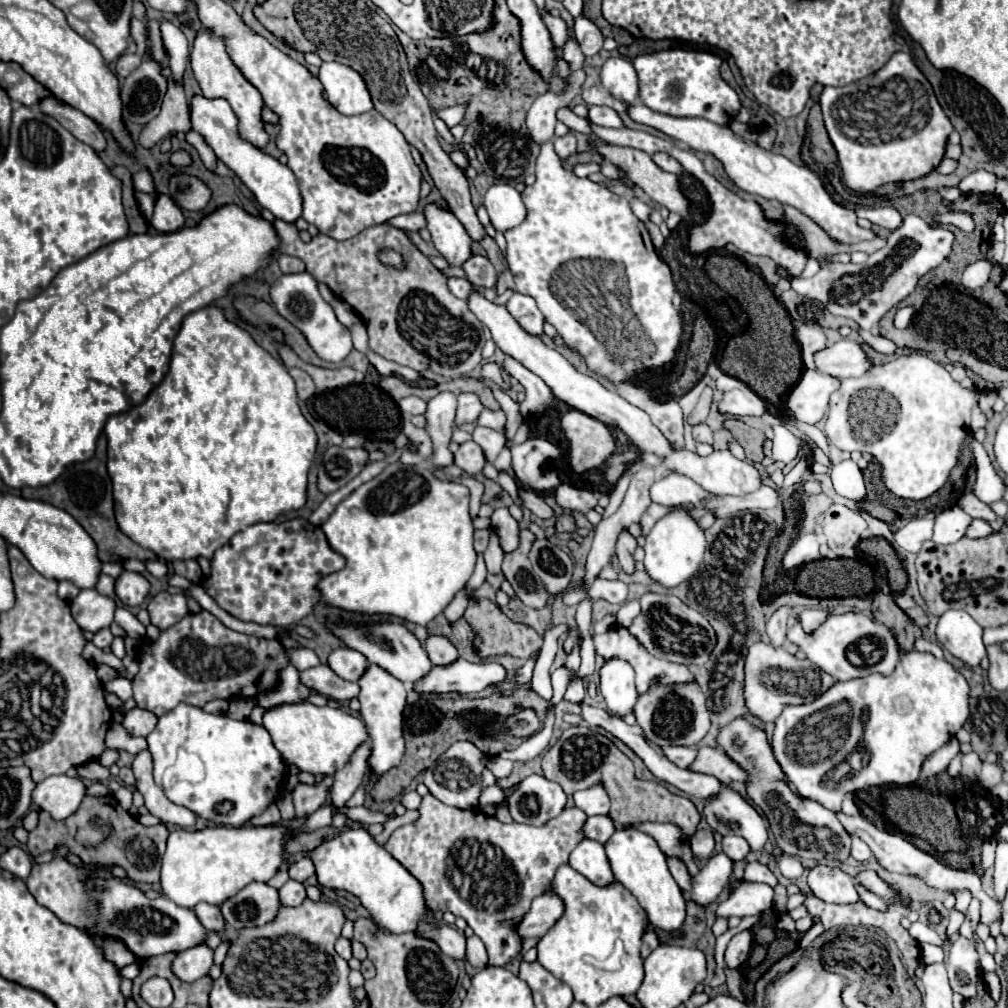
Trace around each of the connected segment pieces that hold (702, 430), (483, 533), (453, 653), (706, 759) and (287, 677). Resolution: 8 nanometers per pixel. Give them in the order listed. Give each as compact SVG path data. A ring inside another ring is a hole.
M697 424L693 426L693 438L697 442L705 442L705 444L713 444L713 432L707 424Z
M491 528L475 530L475 550L477 550L477 554L485 552L487 544L489 544L489 536L491 536Z
M429 636L425 648L427 648L427 654L429 654L433 666L447 666L459 658L457 648L443 636Z
M701 746L701 748L695 748L695 752L697 752L697 758L689 766L689 770L715 776L725 786L735 780L741 780L741 782L745 780L743 770L739 770L739 766L735 766L735 762L731 762L731 758L727 758L725 754L719 754L719 750L715 750L711 746Z
M285 666L279 672L279 686L273 692L257 694L253 700L255 700L255 704L269 708L269 706L283 704L283 702L303 702L309 694L311 694L311 690L305 684L301 684L297 668Z

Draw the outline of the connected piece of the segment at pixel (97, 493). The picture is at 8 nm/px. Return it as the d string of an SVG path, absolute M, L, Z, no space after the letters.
M101 436L95 456L87 462L81 464L71 464L53 484L41 486L41 488L23 488L21 496L27 500L41 500L47 504L53 504L61 510L67 510L85 530L91 534L91 538L97 544L99 550L99 560L101 562L123 562L127 558L137 558L141 562L155 560L157 556L151 550L141 548L135 544L131 538L127 538L117 522L115 522L115 512L113 512L113 490L111 490L111 478L107 474L107 442Z

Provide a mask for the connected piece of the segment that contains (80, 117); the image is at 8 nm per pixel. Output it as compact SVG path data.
M45 98L41 100L39 108L53 116L63 128L67 128L77 140L89 144L95 152L103 152L107 148L107 142L105 142L105 136L101 132L101 128L89 118L85 116L83 112L67 106L67 104L59 104L55 98Z

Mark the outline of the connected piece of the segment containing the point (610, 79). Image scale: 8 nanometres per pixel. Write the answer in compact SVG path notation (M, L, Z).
M607 58L601 66L599 80L615 98L635 102L635 70L625 58Z

